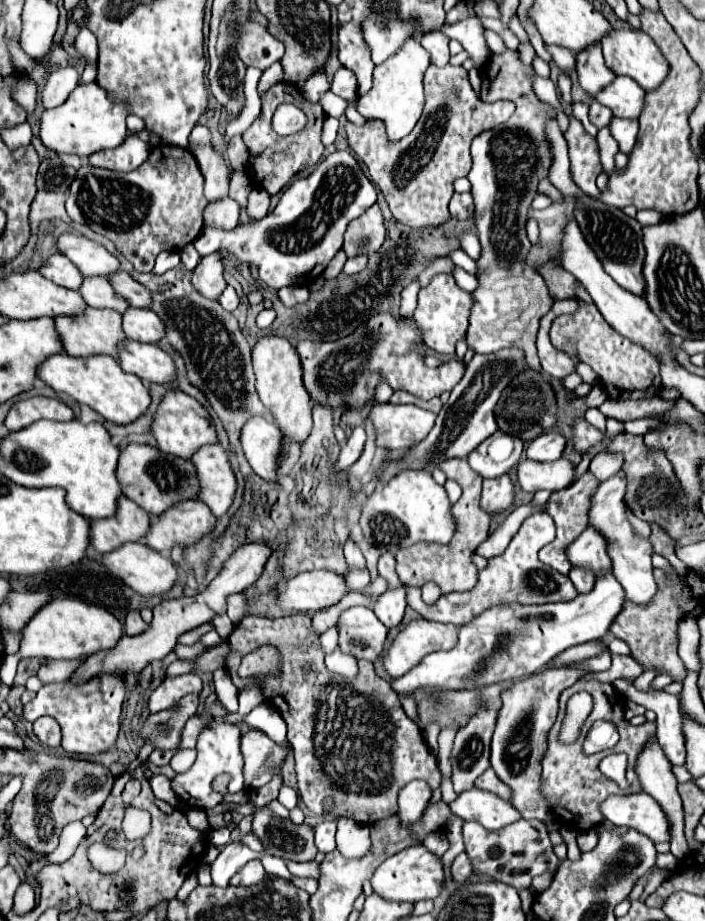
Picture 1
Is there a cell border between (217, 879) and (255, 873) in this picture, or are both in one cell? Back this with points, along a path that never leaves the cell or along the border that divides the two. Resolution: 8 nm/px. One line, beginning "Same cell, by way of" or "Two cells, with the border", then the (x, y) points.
Two cells, with the border (229, 884), (230, 879), (238, 871), (241, 871), (242, 867), (246, 866), (246, 863), (260, 858)

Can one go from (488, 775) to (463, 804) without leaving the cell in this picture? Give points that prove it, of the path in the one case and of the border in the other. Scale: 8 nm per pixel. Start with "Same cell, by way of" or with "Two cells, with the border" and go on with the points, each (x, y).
Two cells, with the border (475, 786), (478, 789), (483, 789), (484, 791), (495, 793), (496, 795), (498, 795), (500, 799), (509, 800)

